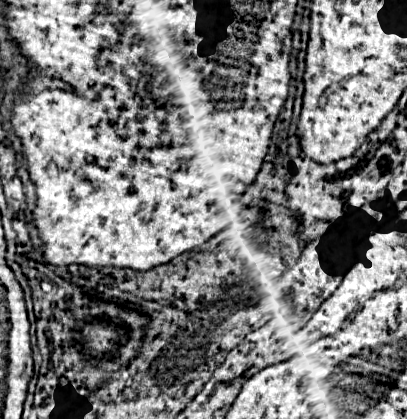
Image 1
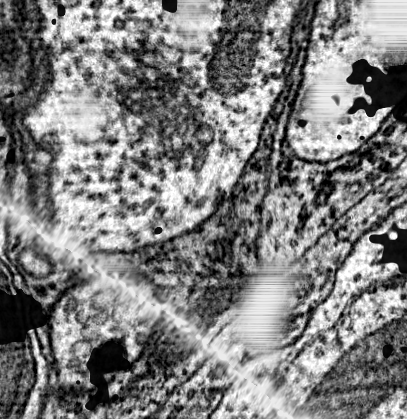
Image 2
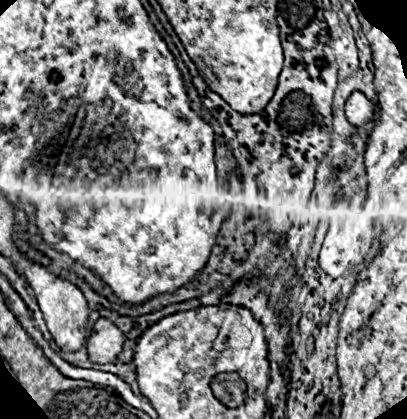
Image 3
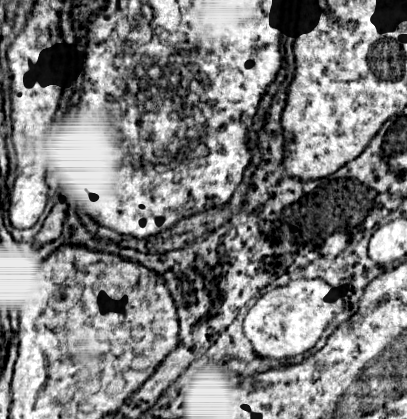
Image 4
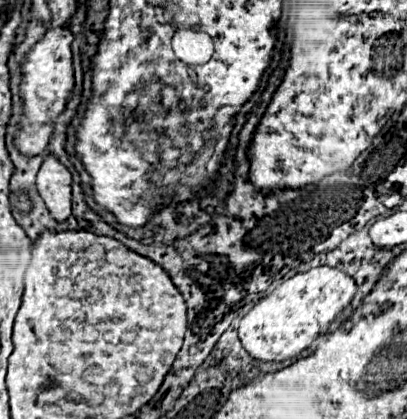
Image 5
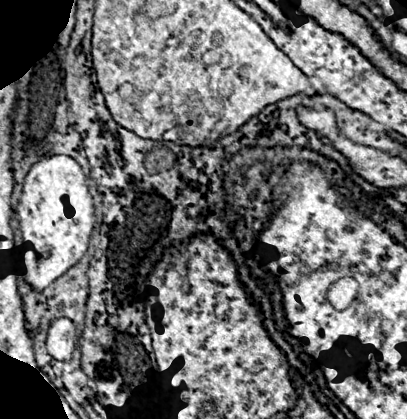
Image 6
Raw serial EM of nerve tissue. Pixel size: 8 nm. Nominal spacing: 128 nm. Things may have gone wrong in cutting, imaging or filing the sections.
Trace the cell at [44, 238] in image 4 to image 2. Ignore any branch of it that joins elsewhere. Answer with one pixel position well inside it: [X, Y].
[34, 264]

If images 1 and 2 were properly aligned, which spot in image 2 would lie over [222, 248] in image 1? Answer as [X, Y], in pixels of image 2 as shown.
[218, 240]

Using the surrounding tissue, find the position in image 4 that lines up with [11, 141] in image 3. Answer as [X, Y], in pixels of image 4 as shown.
[112, 42]

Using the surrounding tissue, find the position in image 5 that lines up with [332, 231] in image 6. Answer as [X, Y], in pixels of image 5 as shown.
[145, 95]

